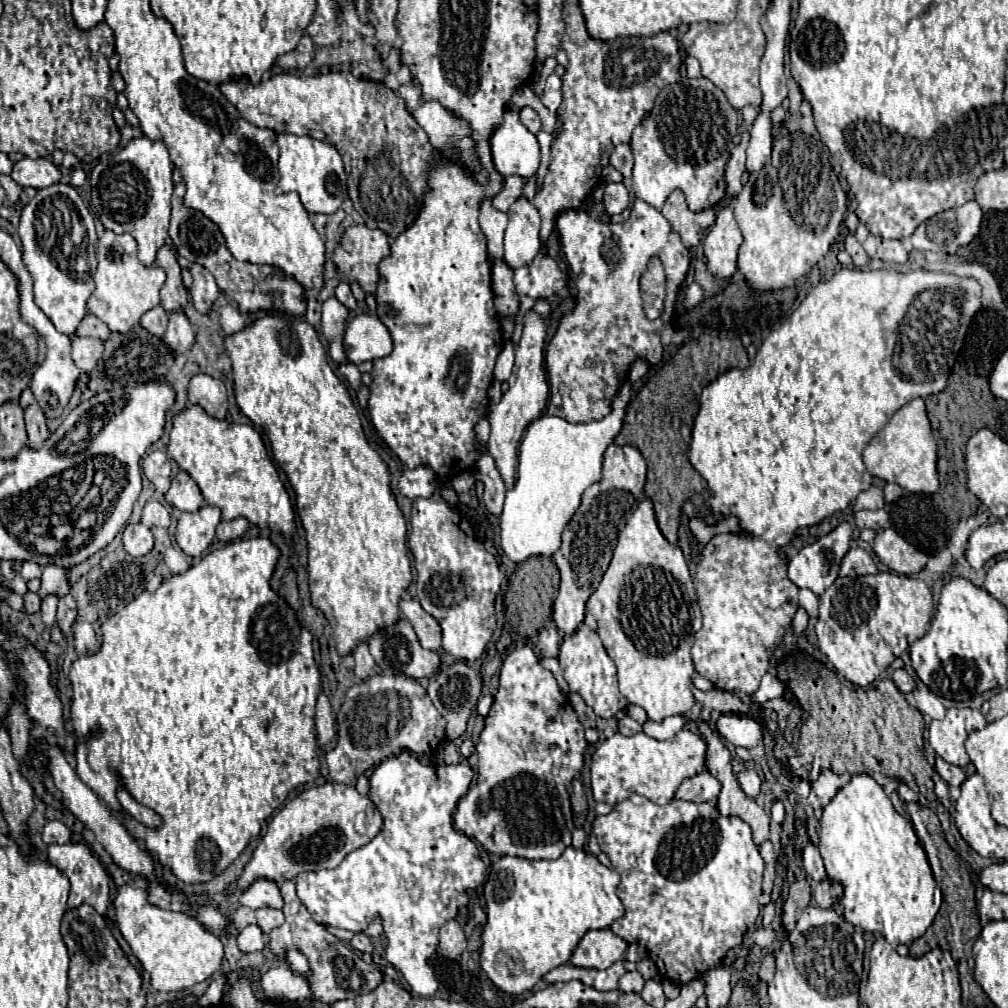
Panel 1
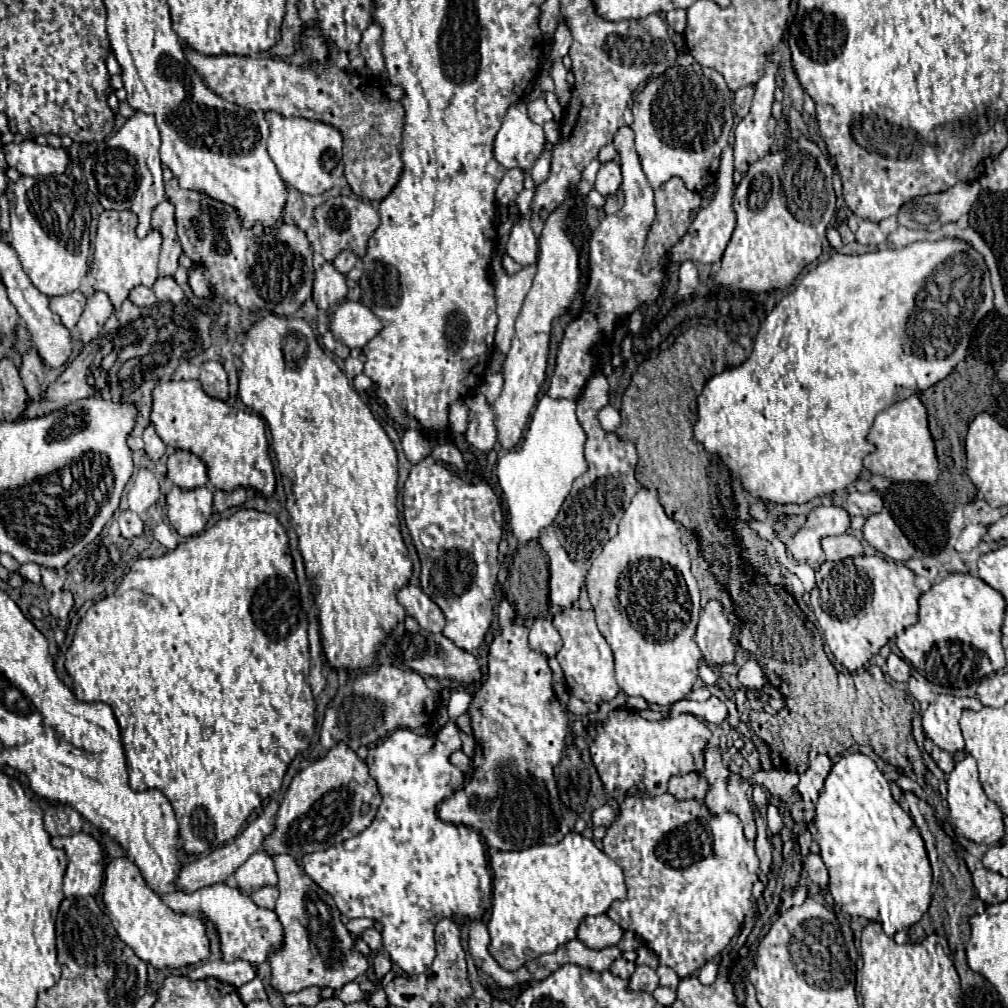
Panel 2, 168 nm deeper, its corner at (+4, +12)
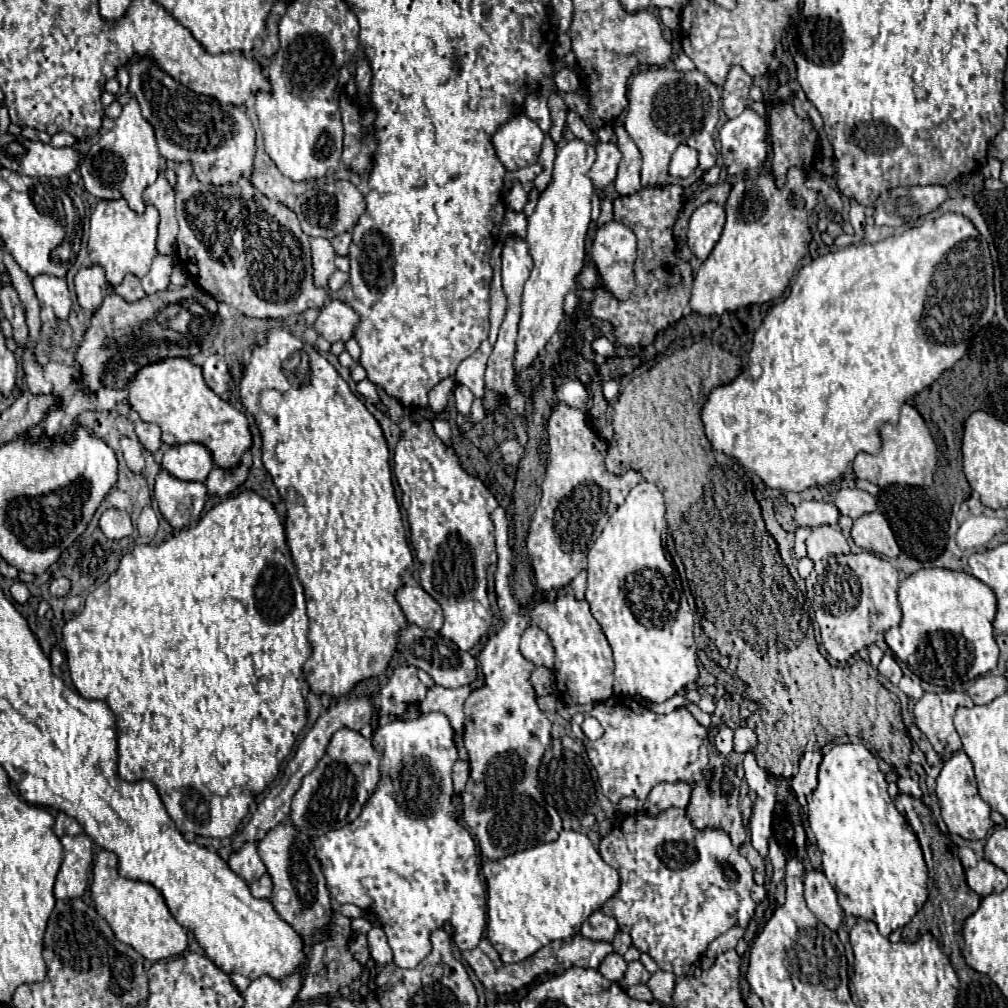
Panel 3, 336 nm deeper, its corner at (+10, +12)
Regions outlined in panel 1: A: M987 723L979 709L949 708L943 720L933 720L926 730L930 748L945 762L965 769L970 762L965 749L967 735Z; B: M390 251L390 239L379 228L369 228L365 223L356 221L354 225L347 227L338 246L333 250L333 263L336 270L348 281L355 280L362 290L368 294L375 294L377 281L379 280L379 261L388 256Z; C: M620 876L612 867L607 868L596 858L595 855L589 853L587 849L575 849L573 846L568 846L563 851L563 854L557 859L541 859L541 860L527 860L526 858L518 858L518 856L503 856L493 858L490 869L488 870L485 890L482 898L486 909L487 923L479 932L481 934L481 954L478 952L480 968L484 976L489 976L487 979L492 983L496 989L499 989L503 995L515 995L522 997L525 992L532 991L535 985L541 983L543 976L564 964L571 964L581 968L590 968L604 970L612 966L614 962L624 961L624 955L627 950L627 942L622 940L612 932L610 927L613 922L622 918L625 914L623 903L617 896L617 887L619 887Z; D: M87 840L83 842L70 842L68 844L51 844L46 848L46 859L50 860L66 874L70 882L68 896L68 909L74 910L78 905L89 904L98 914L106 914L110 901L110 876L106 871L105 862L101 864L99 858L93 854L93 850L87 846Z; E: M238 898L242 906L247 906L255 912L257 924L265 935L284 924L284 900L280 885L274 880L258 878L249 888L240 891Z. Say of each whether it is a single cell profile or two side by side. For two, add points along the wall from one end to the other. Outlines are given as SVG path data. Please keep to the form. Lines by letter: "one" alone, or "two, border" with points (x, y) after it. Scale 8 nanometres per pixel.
A: one
B: one
C: two, border (609, 928), (590, 929), (576, 944), (568, 963)
D: one
E: two, border (281, 909), (266, 906), (253, 910)

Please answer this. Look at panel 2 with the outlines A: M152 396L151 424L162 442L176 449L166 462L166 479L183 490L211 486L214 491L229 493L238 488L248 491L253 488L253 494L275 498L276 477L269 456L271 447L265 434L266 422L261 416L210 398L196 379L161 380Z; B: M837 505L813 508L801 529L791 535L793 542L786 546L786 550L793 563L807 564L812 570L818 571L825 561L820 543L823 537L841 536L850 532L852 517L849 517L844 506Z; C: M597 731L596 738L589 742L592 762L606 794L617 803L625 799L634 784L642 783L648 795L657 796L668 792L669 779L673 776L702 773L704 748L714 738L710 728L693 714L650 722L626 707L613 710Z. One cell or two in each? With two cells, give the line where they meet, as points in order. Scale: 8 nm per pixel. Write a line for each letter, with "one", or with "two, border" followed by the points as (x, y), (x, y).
A: two, border (176, 450), (183, 449), (194, 453), (205, 466), (206, 476), (211, 485)
B: one
C: one

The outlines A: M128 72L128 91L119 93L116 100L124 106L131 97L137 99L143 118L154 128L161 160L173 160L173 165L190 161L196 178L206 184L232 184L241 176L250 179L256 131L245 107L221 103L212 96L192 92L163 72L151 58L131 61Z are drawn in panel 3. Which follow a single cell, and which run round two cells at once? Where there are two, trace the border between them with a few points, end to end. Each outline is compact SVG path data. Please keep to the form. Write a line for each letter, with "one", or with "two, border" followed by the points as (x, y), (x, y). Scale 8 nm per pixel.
A: one

